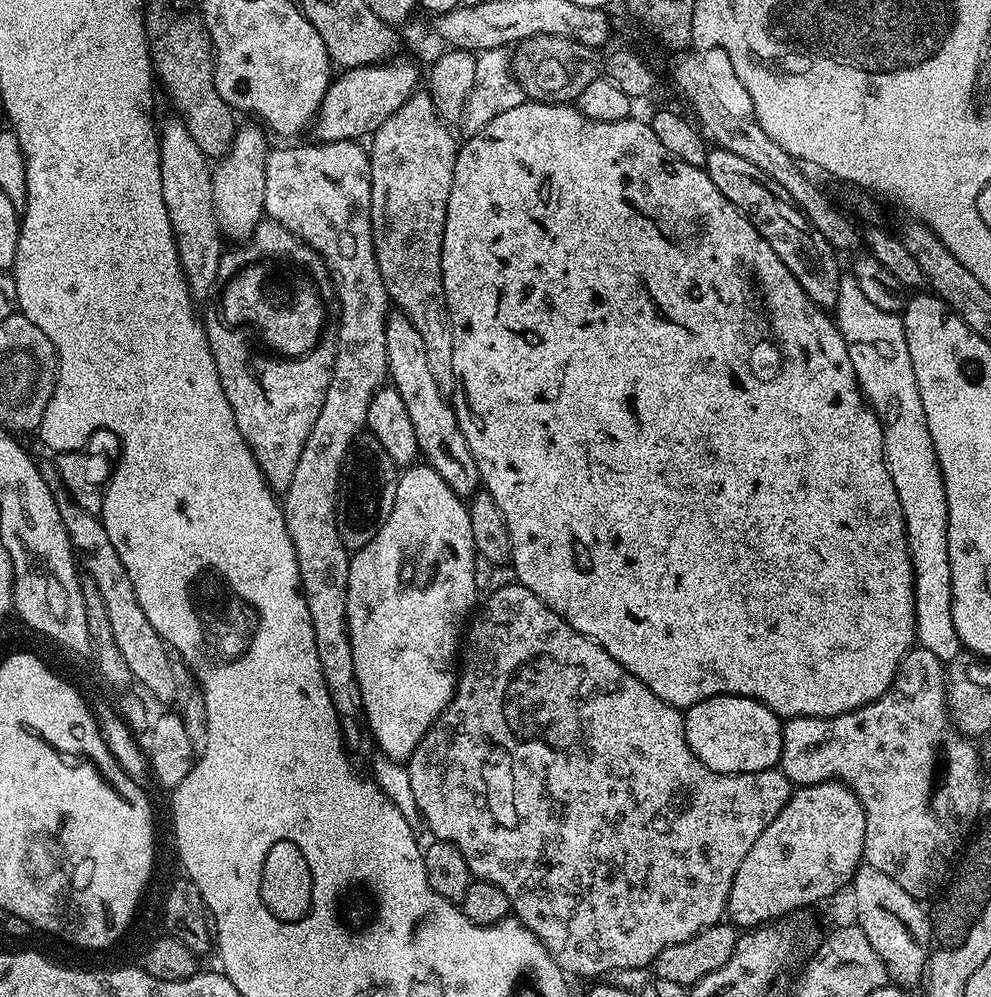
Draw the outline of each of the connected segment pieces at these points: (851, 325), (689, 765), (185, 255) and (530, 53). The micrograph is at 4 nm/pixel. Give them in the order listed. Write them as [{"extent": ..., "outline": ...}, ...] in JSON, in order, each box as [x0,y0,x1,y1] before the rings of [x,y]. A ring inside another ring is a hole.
[{"extent":[834,274,962,662],"outline":[[[851,274],[840,277],[834,319],[846,342],[850,362],[856,371],[856,379],[859,380],[865,397],[870,401],[871,407],[884,426],[884,461],[890,470],[890,478],[894,482],[894,490],[898,494],[898,502],[904,515],[908,549],[912,555],[912,569],[916,575],[914,590],[916,591],[916,638],[919,647],[930,650],[930,654],[934,654],[939,660],[950,662],[955,656],[961,655],[962,645],[958,638],[958,630],[954,630],[952,621],[948,503],[944,479],[940,473],[940,463],[928,433],[928,423],[922,410],[922,398],[918,394],[918,386],[914,378],[914,366],[910,362],[910,350],[906,346],[903,319],[895,312],[878,310],[878,306],[874,306],[874,302],[870,302],[870,298],[862,294],[862,286],[858,286],[858,282]]]},{"extent":[406,582,794,978],"outline":[[[519,582],[511,583],[494,589],[489,594],[488,601],[484,604],[484,609],[482,609],[482,604],[479,611],[475,613],[474,619],[471,621],[471,624],[473,623],[472,629],[470,629],[470,624],[466,632],[466,643],[462,648],[462,667],[458,672],[456,693],[452,695],[451,702],[444,707],[440,717],[428,727],[427,734],[420,739],[418,746],[412,751],[411,758],[406,762],[410,787],[414,789],[414,802],[420,811],[420,819],[426,825],[426,828],[428,824],[429,830],[433,832],[431,835],[435,839],[450,842],[454,846],[458,846],[458,850],[462,850],[462,858],[466,858],[466,866],[470,866],[475,879],[490,882],[507,894],[512,903],[512,912],[515,919],[521,920],[539,938],[542,946],[546,946],[550,958],[554,958],[554,962],[558,962],[558,966],[569,977],[596,976],[592,978],[600,978],[612,972],[615,968],[647,968],[655,961],[658,953],[666,950],[666,946],[686,942],[698,935],[702,929],[721,923],[725,919],[730,886],[734,882],[734,874],[738,874],[738,866],[742,866],[742,858],[746,858],[746,854],[750,854],[750,846],[754,846],[754,842],[758,842],[762,830],[766,830],[766,826],[770,826],[770,822],[774,822],[774,818],[778,818],[778,814],[783,810],[786,802],[793,794],[794,785],[779,770],[766,772],[715,772],[710,770],[710,766],[702,763],[694,754],[694,750],[690,750],[690,746],[686,742],[684,718],[681,709],[675,708],[673,704],[667,704],[665,700],[655,696],[642,681],[631,676],[605,648],[600,644],[596,644],[590,637],[583,636],[578,630],[574,630],[557,612],[547,608],[524,584]]]},{"extent":[158,119,225,301],"outline":[[[171,119],[165,124],[161,123],[158,128],[162,198],[170,214],[170,226],[174,230],[178,246],[178,258],[182,262],[182,270],[186,274],[193,301],[207,301],[217,287],[216,275],[220,272],[220,255],[224,252],[225,244],[218,218],[214,214],[213,165],[209,157],[204,156],[202,150],[198,150],[198,142],[190,138],[190,130],[186,130],[183,120]]]},{"extent":[512,36,602,104],"outline":[[[531,36],[515,45],[512,73],[529,101],[541,104],[572,104],[602,74],[602,56],[595,48],[587,48],[565,36]]]}]

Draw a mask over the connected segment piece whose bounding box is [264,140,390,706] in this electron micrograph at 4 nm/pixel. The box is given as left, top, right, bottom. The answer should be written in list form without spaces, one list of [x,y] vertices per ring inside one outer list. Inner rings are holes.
[[[354,140],[311,143],[301,148],[269,151],[264,214],[296,233],[324,259],[338,301],[336,361],[326,390],[326,402],[322,402],[322,414],[318,414],[310,438],[306,438],[306,446],[302,446],[302,458],[298,458],[294,479],[282,493],[282,507],[286,530],[298,558],[300,589],[304,591],[314,626],[318,662],[322,662],[330,698],[340,706],[343,700],[359,701],[360,691],[356,685],[346,614],[350,552],[342,538],[338,538],[336,491],[346,450],[367,425],[370,398],[388,375],[386,318],[390,301],[372,245],[369,149]]]

